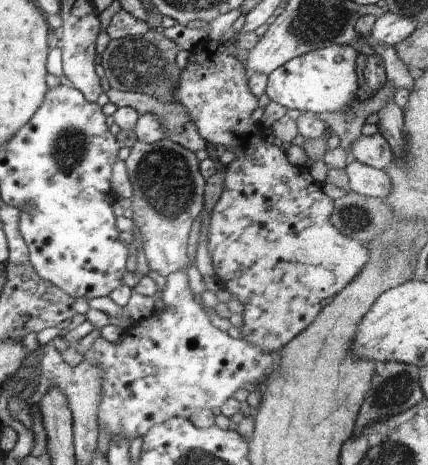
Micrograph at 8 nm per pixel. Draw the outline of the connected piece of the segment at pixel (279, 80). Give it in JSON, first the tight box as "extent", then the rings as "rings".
{"extent":[265,44,359,115],"rings":[[[328,44],[285,62],[274,69],[265,88],[271,101],[288,109],[313,115],[322,112],[342,112],[348,109],[358,96],[357,64],[359,51],[352,45]]]}

